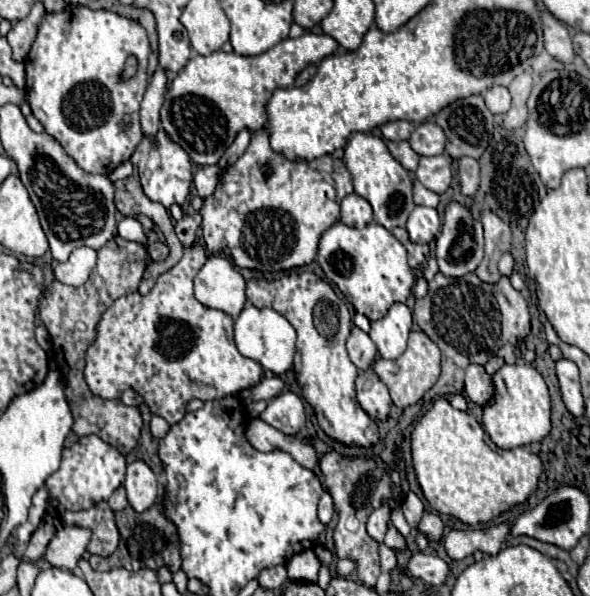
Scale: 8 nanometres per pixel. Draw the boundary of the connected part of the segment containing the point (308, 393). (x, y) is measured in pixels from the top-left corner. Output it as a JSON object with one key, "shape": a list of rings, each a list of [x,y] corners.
{"shape":[[[289,271],[273,281],[251,279],[247,283],[247,299],[255,307],[279,311],[295,327],[297,353],[293,369],[303,397],[317,413],[321,429],[345,445],[375,445],[379,441],[379,429],[355,399],[357,367],[351,363],[345,349],[345,339],[351,331],[351,315],[333,287],[313,271]]]}

